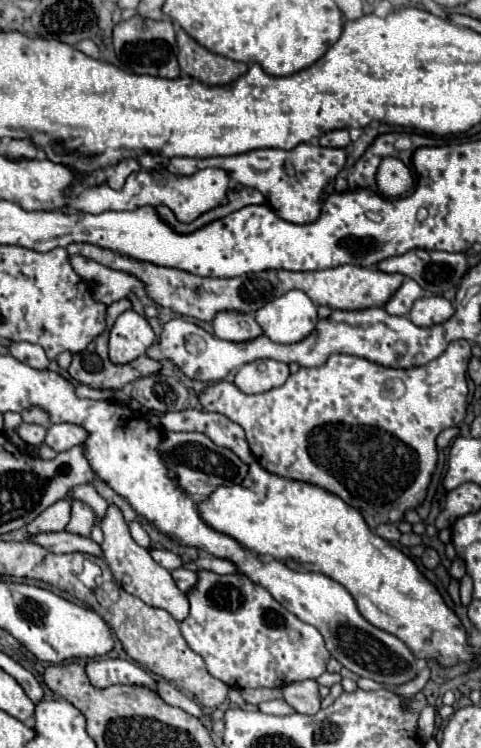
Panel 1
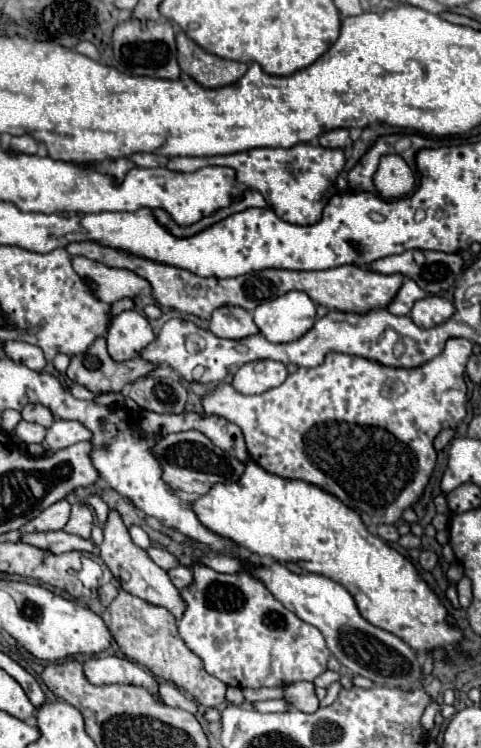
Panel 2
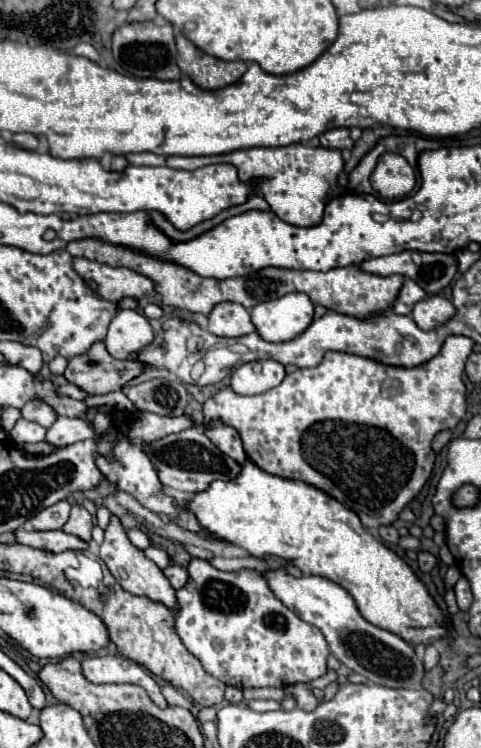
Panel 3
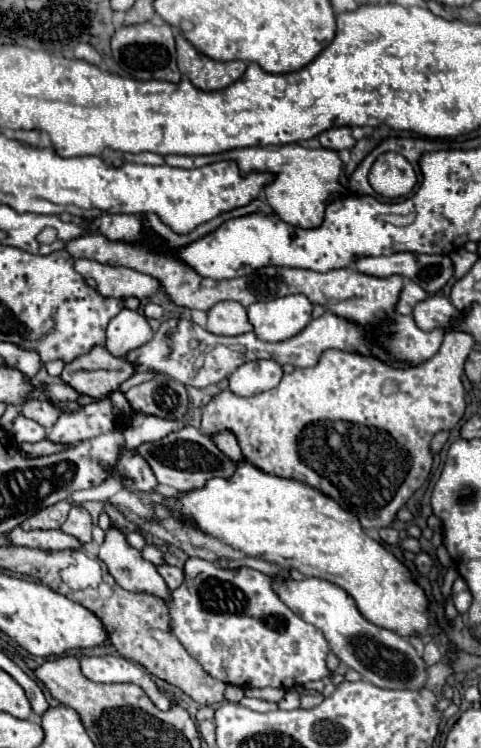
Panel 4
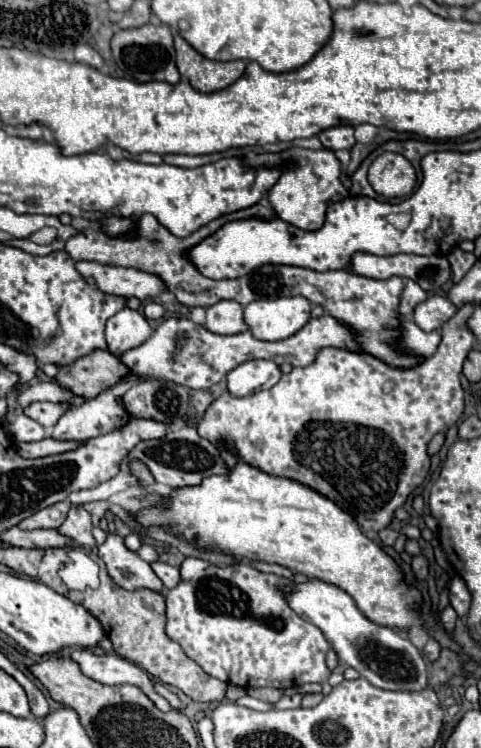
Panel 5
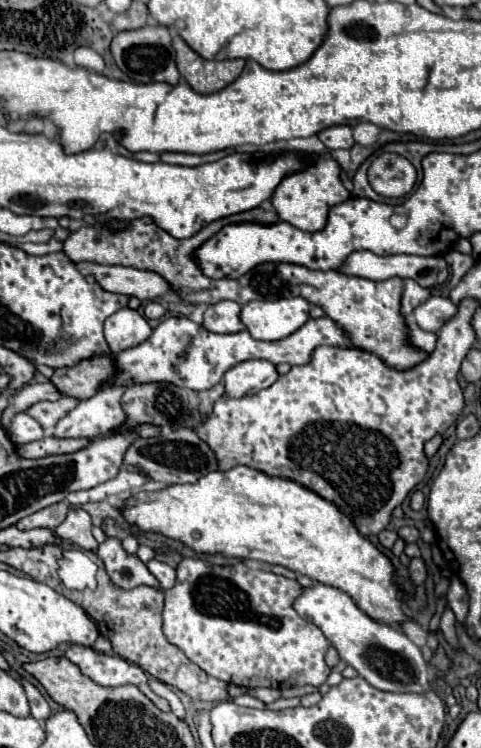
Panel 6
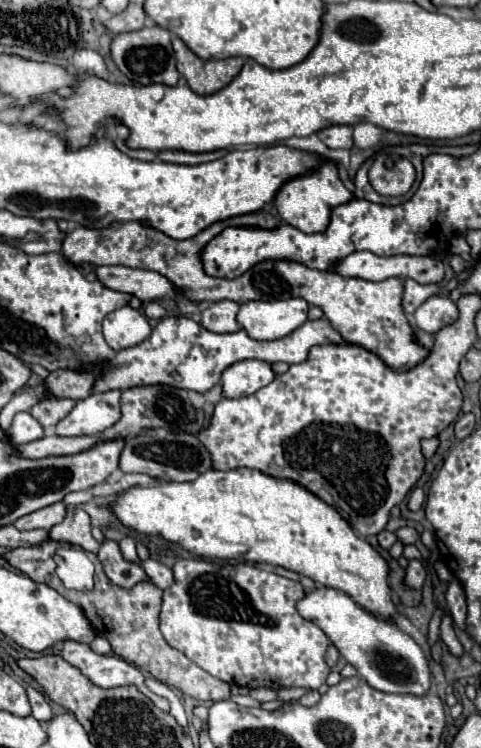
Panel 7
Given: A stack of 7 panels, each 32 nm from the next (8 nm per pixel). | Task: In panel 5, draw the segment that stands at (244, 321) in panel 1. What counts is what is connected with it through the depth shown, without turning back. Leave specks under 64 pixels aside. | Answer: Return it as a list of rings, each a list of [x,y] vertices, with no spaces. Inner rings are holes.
[[[222,300],[214,306],[208,306],[204,328],[214,334],[240,334],[248,330],[242,318],[242,306],[232,300]]]

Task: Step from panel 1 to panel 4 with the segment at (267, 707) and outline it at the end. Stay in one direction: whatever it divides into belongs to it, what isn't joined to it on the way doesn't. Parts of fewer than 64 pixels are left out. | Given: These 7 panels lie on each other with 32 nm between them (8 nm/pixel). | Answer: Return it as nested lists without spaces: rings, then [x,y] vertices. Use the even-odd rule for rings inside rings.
[[[246,696],[240,700],[240,704],[250,708],[250,710],[256,710],[256,712],[270,712],[270,710],[278,708],[274,702],[266,702],[266,700],[258,700],[258,698],[246,698]]]

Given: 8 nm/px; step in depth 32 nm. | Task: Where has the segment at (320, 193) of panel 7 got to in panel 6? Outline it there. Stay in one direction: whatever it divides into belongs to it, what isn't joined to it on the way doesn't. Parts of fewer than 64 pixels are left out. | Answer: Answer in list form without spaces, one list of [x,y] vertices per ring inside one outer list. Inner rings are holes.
[[[306,154],[310,158],[310,166],[302,172],[290,174],[282,180],[272,196],[272,204],[280,216],[280,220],[304,230],[318,232],[324,228],[328,220],[328,210],[350,198],[350,192],[340,182],[340,166],[328,154]]]

